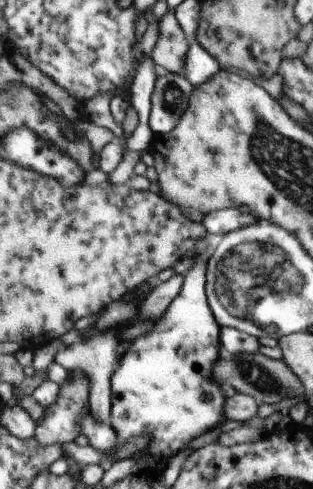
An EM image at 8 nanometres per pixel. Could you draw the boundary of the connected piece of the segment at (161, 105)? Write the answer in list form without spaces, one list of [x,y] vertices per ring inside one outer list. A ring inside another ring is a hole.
[[[162,74],[153,97],[151,129],[157,138],[171,134],[190,109],[195,84],[185,74]]]

